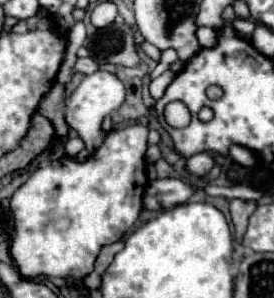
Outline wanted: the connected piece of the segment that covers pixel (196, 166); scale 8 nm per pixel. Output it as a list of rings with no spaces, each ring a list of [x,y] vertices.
[[[208,153],[192,155],[186,161],[186,171],[192,173],[192,175],[206,175],[212,167],[214,167],[214,161],[212,161],[212,157]]]

